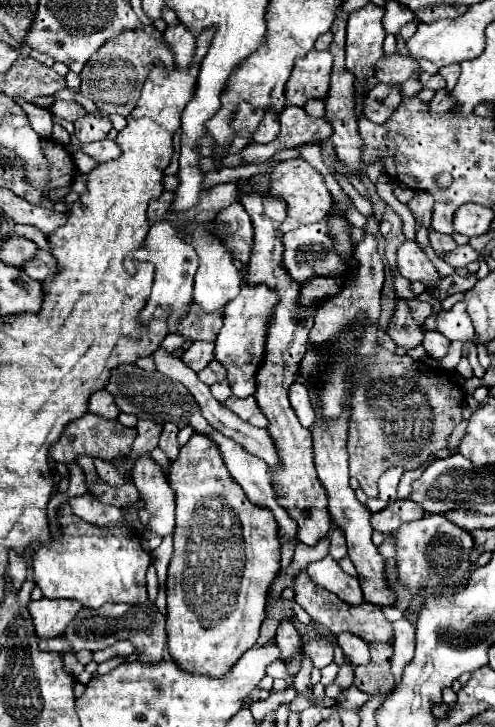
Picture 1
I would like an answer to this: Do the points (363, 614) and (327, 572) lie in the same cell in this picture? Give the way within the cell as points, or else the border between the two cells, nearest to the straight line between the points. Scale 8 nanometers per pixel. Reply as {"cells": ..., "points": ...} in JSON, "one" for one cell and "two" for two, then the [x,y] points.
{"cells":"two","points":[[307,569],[310,579],[317,586],[329,589],[340,598],[340,601],[345,601],[348,605],[353,606],[363,605],[365,602]]}

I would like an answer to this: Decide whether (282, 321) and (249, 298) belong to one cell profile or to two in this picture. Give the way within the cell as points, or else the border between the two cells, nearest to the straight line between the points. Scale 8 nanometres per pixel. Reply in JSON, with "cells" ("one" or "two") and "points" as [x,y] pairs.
{"cells":"two","points":[[244,283],[249,284],[250,287],[264,284],[277,296],[277,305],[273,306],[273,314],[270,315],[269,322],[266,323],[265,357]]}

